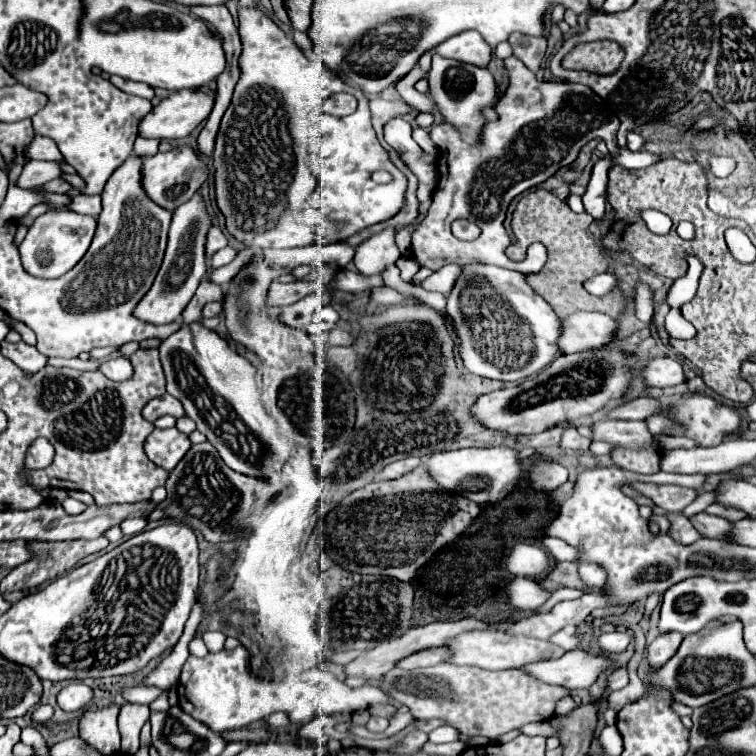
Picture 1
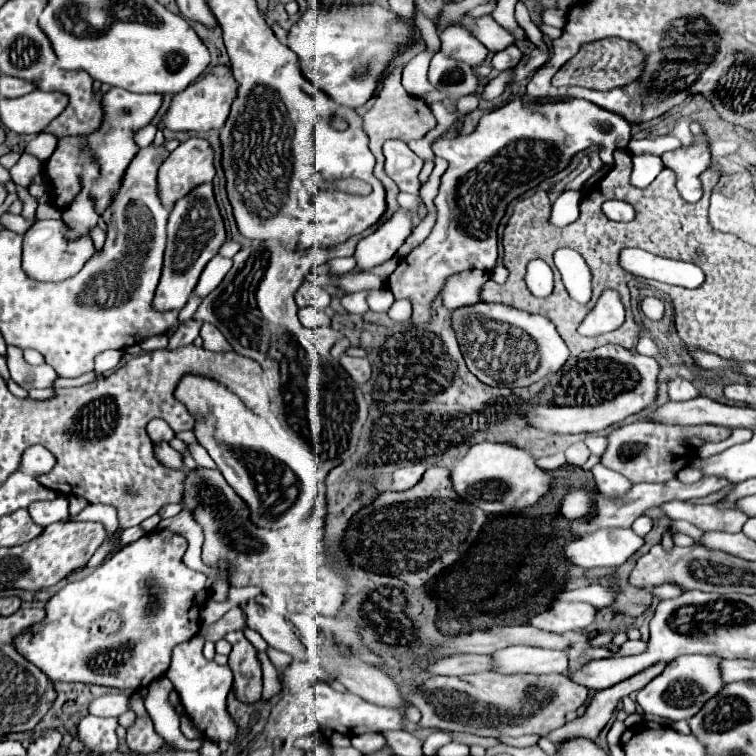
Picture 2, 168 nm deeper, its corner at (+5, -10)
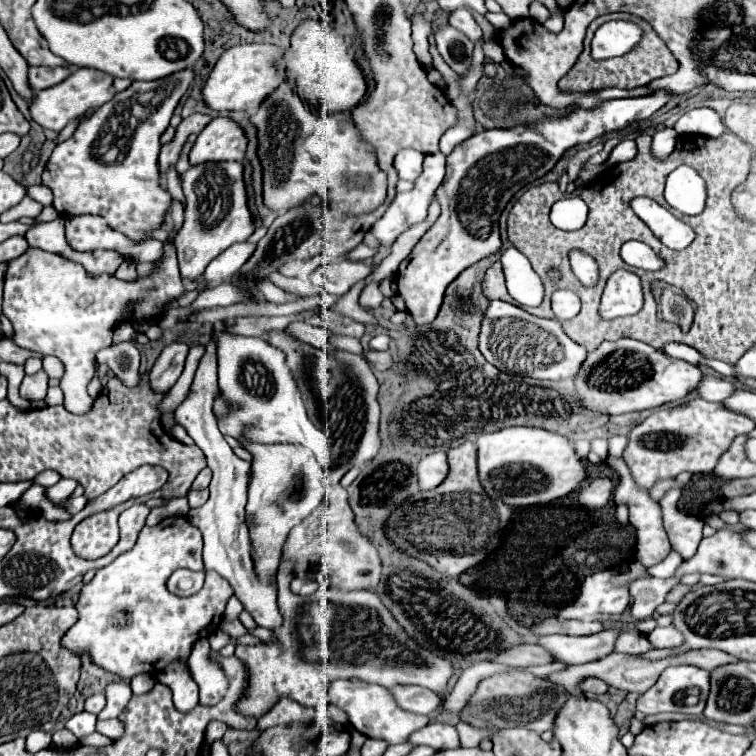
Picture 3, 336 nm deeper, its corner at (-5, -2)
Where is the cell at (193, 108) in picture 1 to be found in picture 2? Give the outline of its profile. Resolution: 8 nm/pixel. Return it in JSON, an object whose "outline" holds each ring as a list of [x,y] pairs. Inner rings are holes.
{"outline":[[[216,66],[204,78],[198,78],[192,86],[188,86],[188,90],[172,98],[172,104],[162,116],[158,128],[172,132],[208,132],[212,128],[220,128],[228,118],[228,110],[234,96],[236,80],[232,78],[232,70],[228,66]]]}

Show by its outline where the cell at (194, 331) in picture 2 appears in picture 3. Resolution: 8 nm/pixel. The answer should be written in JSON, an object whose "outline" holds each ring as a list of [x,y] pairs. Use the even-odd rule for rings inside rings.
{"outline":[[[182,342],[168,344],[150,370],[150,390],[166,394],[180,378],[180,374],[184,370],[186,354],[188,354],[186,344],[182,344]]]}

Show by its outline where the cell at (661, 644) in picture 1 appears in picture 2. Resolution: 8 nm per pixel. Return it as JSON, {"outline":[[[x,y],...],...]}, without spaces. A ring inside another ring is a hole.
{"outline":[[[656,662],[654,666],[648,666],[646,670],[634,674],[632,678],[614,684],[612,688],[600,690],[594,694],[594,698],[590,700],[584,716],[566,722],[564,726],[552,730],[546,738],[550,742],[554,742],[556,746],[574,740],[574,738],[586,738],[586,740],[596,740],[596,736],[600,734],[600,730],[606,726],[606,722],[610,720],[610,716],[614,714],[618,702],[622,700],[622,696],[628,696],[634,690],[644,688],[652,678],[656,678],[662,670],[666,668],[666,662]]]}

